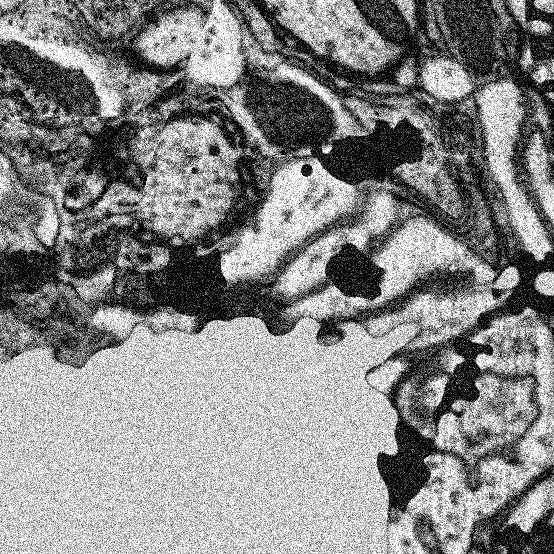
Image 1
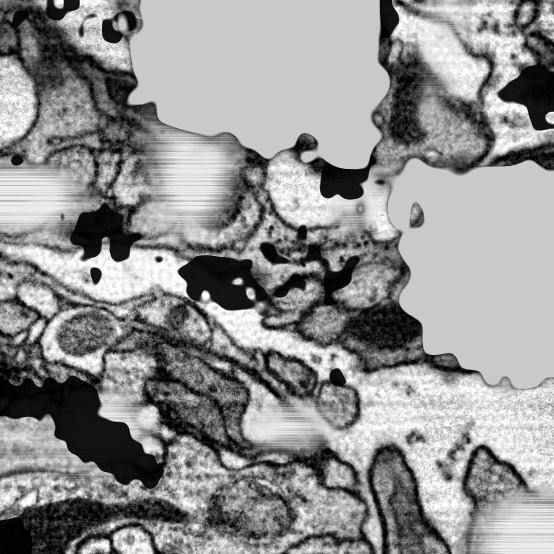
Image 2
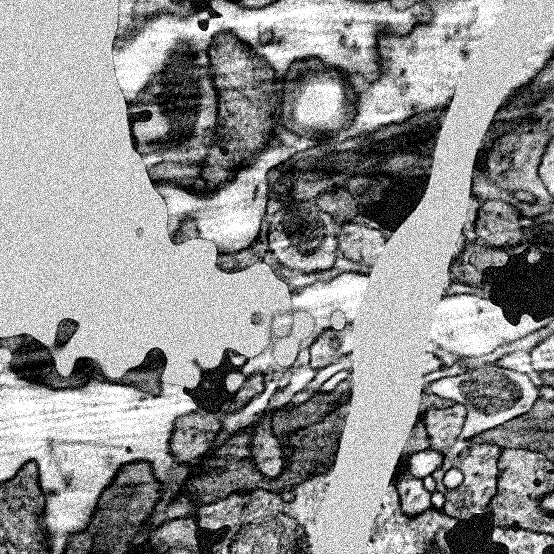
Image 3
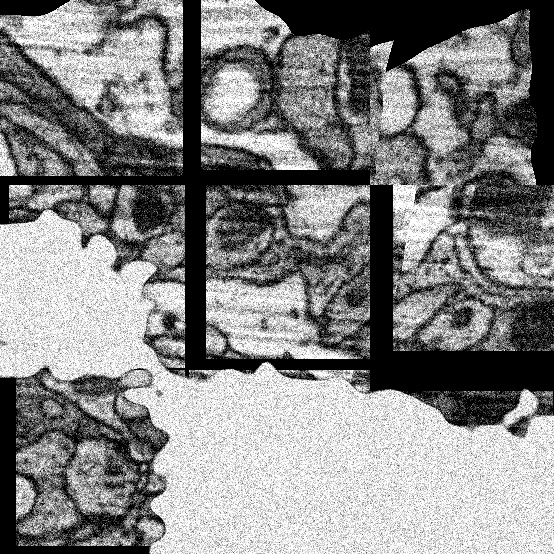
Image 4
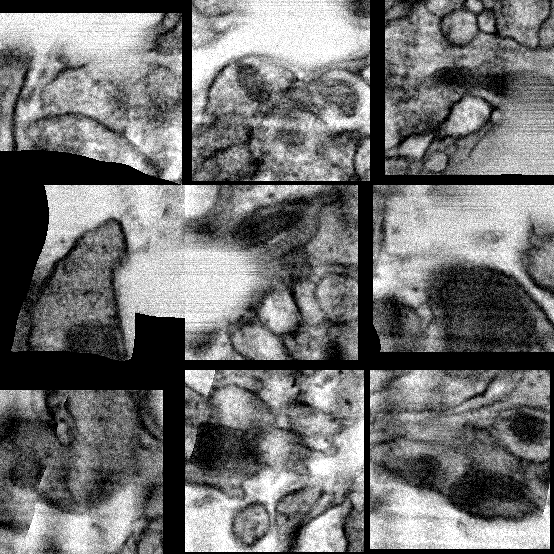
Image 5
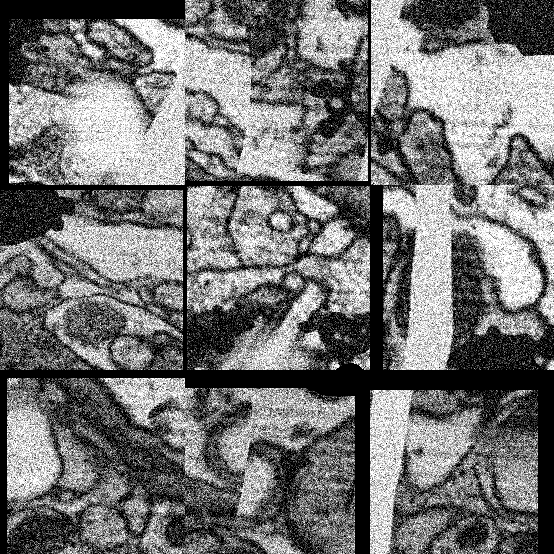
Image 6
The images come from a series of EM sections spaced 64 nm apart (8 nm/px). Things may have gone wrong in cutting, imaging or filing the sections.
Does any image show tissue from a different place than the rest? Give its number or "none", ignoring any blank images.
1

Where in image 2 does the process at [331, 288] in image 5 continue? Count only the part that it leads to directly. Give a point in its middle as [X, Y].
[72, 172]

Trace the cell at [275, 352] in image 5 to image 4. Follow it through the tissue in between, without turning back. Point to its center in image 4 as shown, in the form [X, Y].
[162, 253]

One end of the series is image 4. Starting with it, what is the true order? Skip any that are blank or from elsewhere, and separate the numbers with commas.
4, 6, 3, 2, 5

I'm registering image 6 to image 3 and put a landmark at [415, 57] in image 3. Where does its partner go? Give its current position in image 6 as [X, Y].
[173, 382]

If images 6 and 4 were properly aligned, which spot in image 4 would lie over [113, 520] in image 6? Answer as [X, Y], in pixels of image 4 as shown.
[81, 214]

